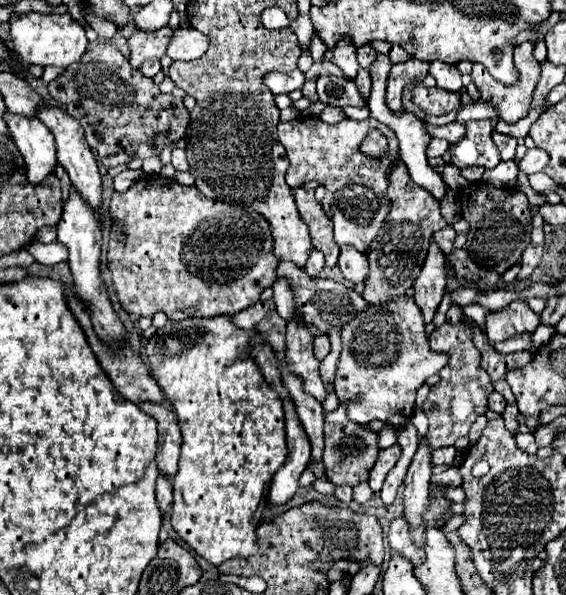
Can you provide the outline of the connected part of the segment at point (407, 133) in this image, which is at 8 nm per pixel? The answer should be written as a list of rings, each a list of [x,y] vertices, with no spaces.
[[[378,53],[378,55],[376,55],[376,63],[372,63],[372,67],[370,67],[370,77],[372,77],[372,91],[370,91],[370,99],[368,99],[370,117],[374,117],[374,119],[378,119],[380,123],[384,123],[384,125],[388,125],[388,127],[394,129],[394,133],[396,133],[396,137],[398,137],[398,141],[400,141],[400,159],[402,159],[404,165],[408,167],[412,181],[414,181],[416,185],[424,187],[426,191],[430,191],[430,193],[440,201],[440,199],[444,199],[448,187],[446,187],[442,175],[436,173],[436,169],[428,163],[426,147],[428,147],[428,143],[430,143],[432,137],[428,137],[428,131],[426,131],[424,121],[420,121],[420,119],[418,119],[414,113],[410,113],[410,111],[402,111],[400,115],[396,115],[394,111],[388,111],[388,107],[386,107],[388,103],[386,103],[386,93],[384,93],[384,91],[386,91],[387,79],[391,67],[392,61],[390,61],[390,57],[384,55],[384,53]]]

